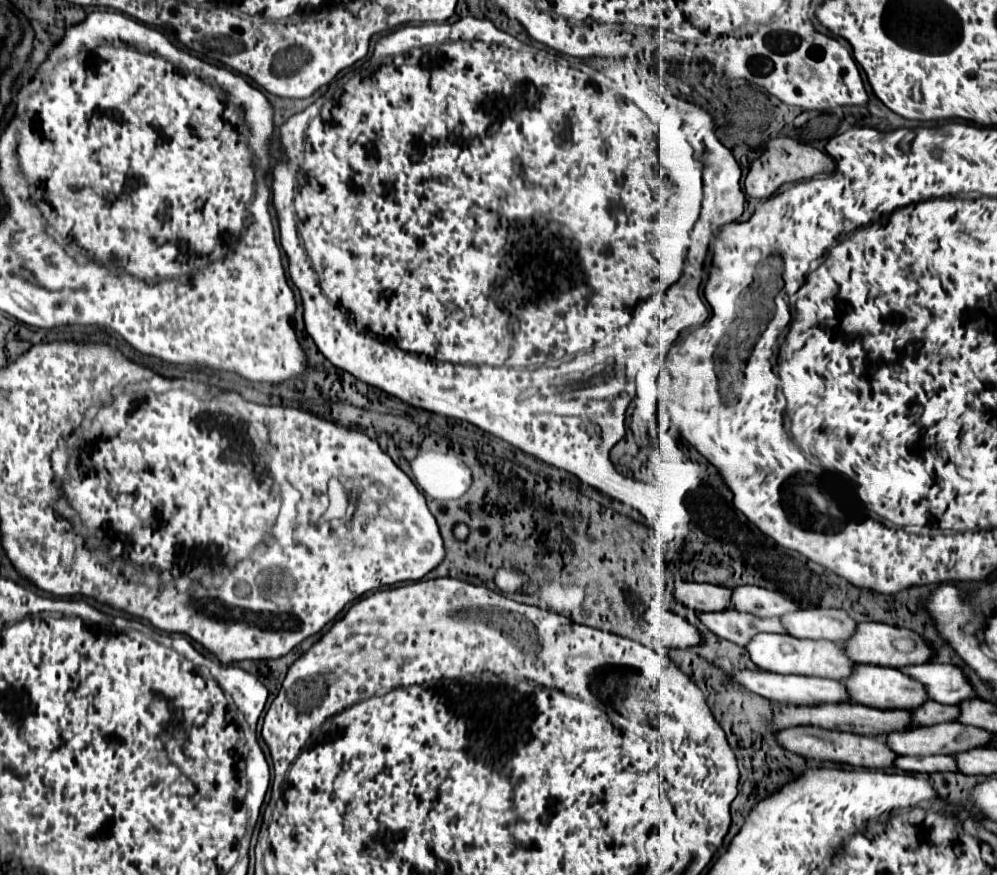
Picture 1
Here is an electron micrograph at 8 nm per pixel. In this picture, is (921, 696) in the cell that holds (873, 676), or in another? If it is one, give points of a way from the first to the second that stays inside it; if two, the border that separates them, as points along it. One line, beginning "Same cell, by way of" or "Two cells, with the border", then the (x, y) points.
Same cell, by way of (887, 686)

